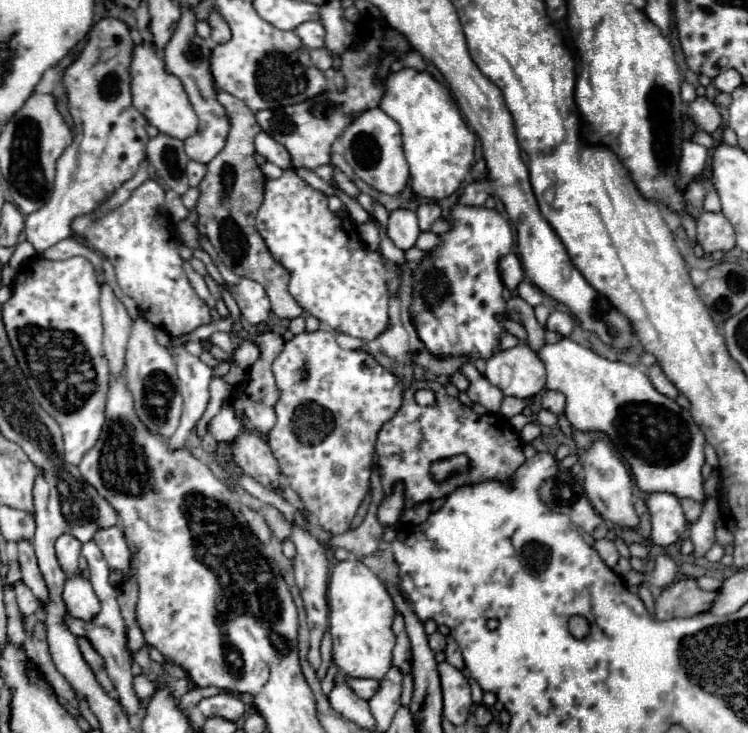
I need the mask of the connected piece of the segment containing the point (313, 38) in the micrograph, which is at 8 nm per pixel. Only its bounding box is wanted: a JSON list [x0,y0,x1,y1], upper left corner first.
[294,22,324,50]

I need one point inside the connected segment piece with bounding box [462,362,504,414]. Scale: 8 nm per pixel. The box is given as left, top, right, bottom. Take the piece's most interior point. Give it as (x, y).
(481, 391)

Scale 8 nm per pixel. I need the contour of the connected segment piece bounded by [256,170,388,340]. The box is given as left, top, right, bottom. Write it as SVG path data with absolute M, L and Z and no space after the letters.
M286 170L280 180L268 180L266 196L256 216L256 228L264 238L272 258L290 272L290 294L312 316L316 316L330 330L374 340L388 326L388 286L386 270L380 252L364 248L358 228L352 224L346 210L332 212L322 192L308 186L294 170Z

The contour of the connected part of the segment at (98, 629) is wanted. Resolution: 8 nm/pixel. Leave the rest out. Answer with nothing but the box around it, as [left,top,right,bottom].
[64,542,140,716]

